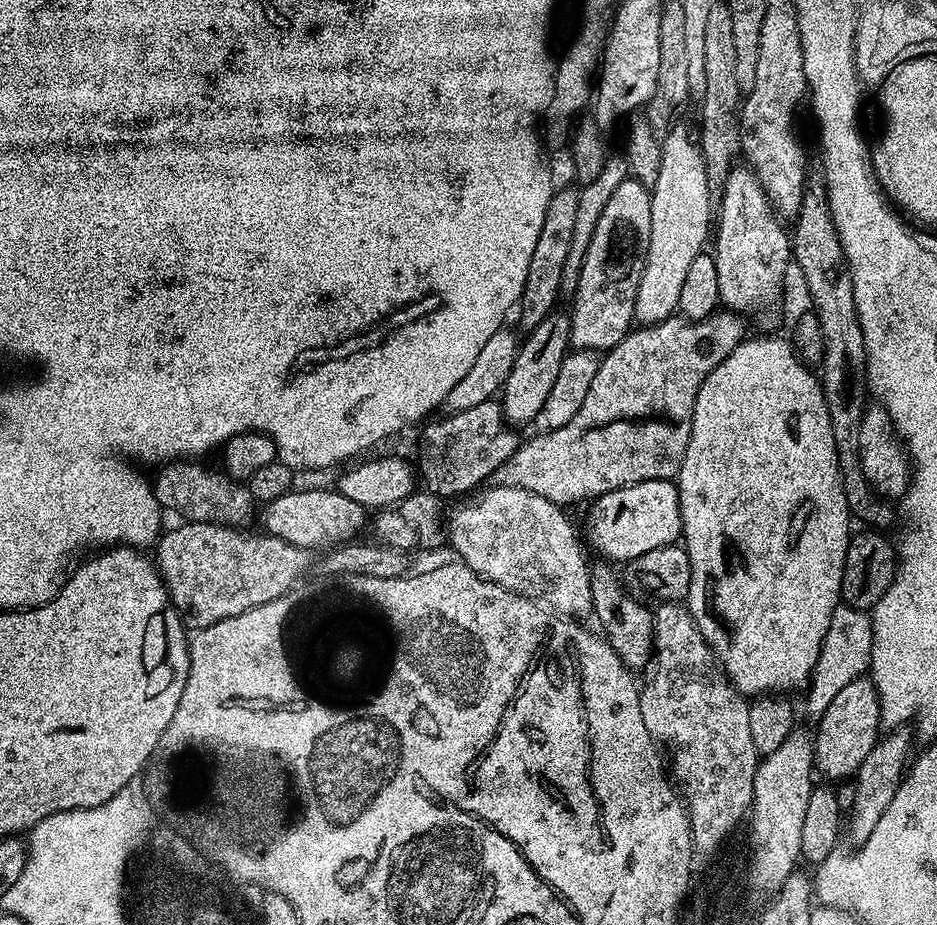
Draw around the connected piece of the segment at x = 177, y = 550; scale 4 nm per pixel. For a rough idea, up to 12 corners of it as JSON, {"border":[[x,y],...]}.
{"border":[[181,523],[154,563],[192,630],[274,602],[313,553]]}

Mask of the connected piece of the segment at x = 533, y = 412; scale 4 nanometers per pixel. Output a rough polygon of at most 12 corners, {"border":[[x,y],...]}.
{"border":[[549,312],[523,337],[502,389],[509,425],[546,405],[570,351],[572,317]]}

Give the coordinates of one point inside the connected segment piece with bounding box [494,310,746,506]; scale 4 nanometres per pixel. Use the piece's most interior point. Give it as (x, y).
(634, 425)

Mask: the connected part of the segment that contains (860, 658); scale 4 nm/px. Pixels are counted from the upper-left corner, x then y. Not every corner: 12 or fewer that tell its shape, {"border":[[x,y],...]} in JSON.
{"border":[[841,604],[808,683],[814,718],[872,659],[871,617]]}

